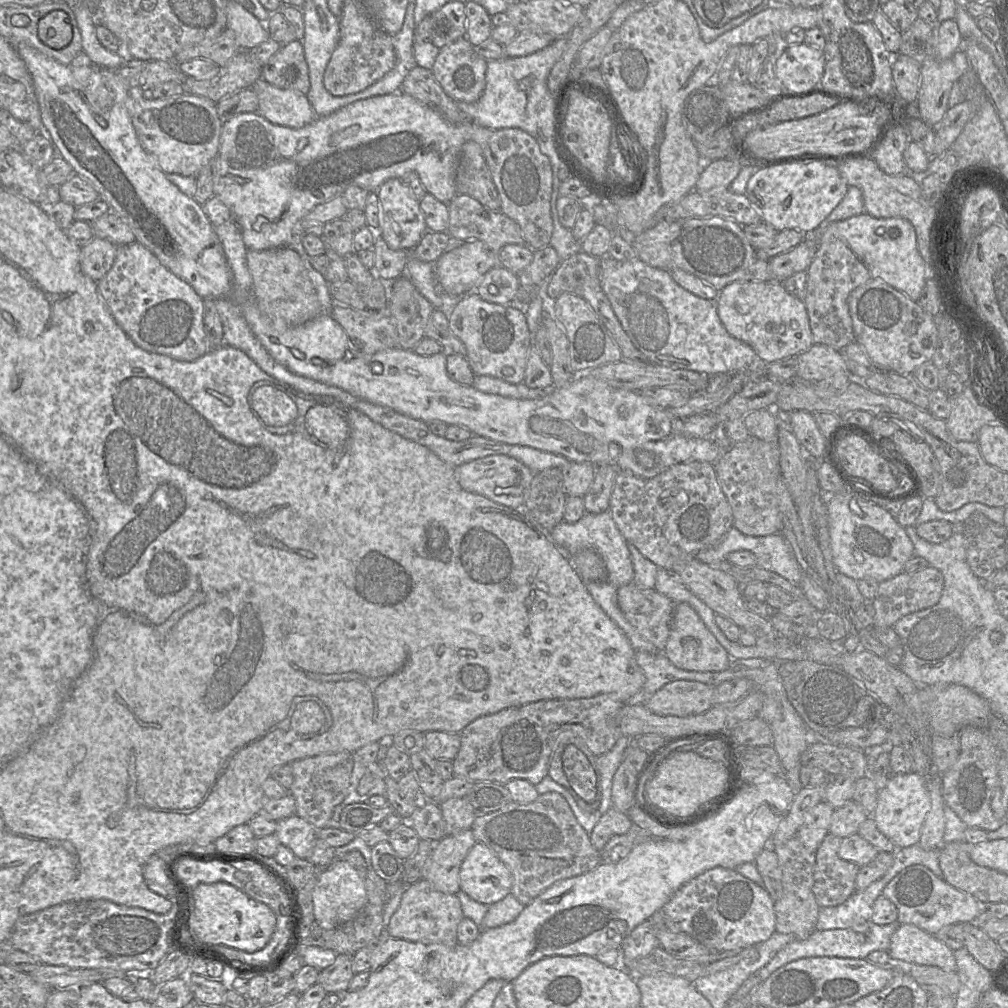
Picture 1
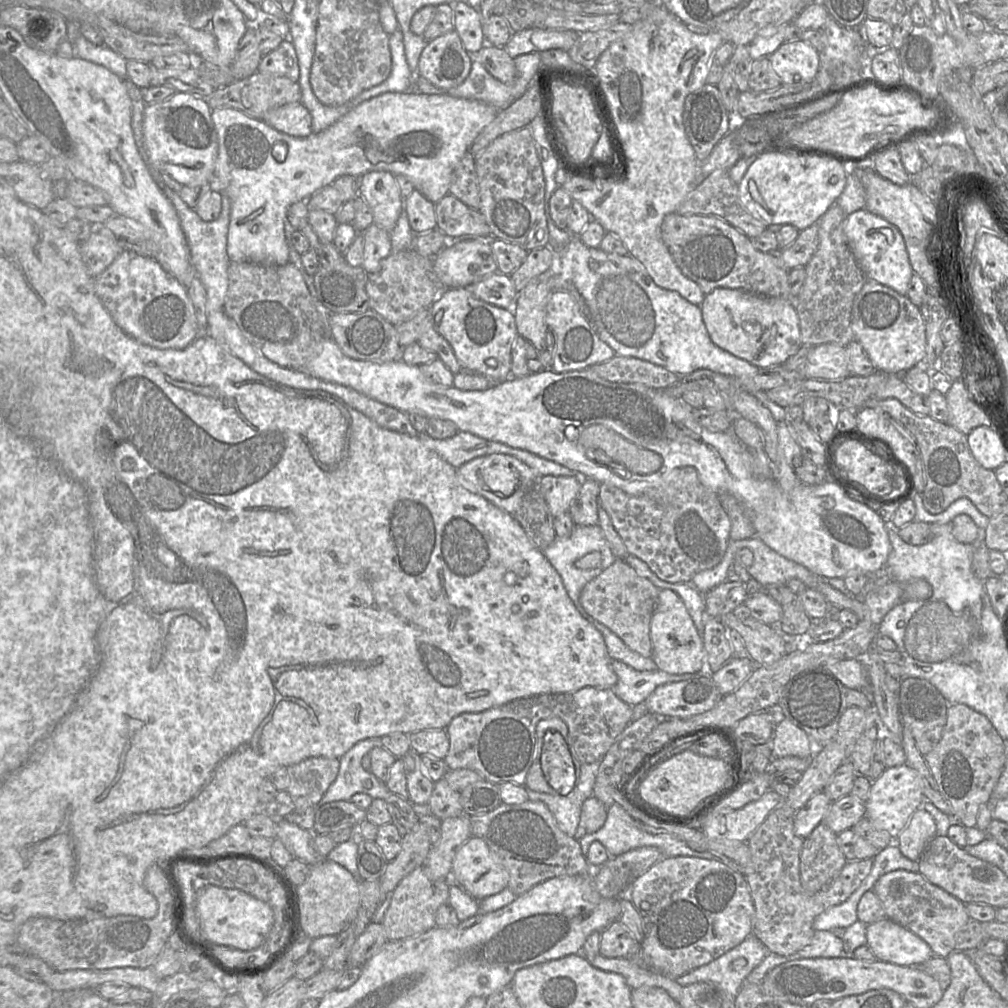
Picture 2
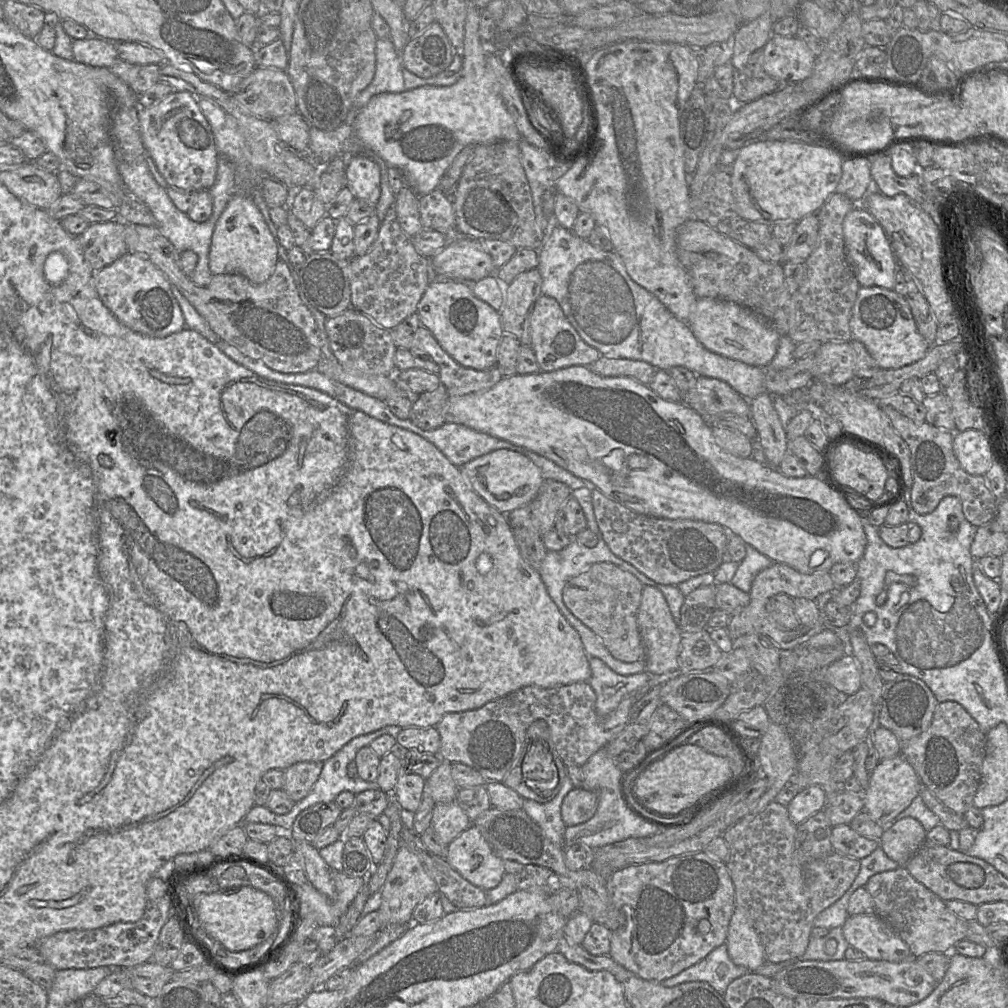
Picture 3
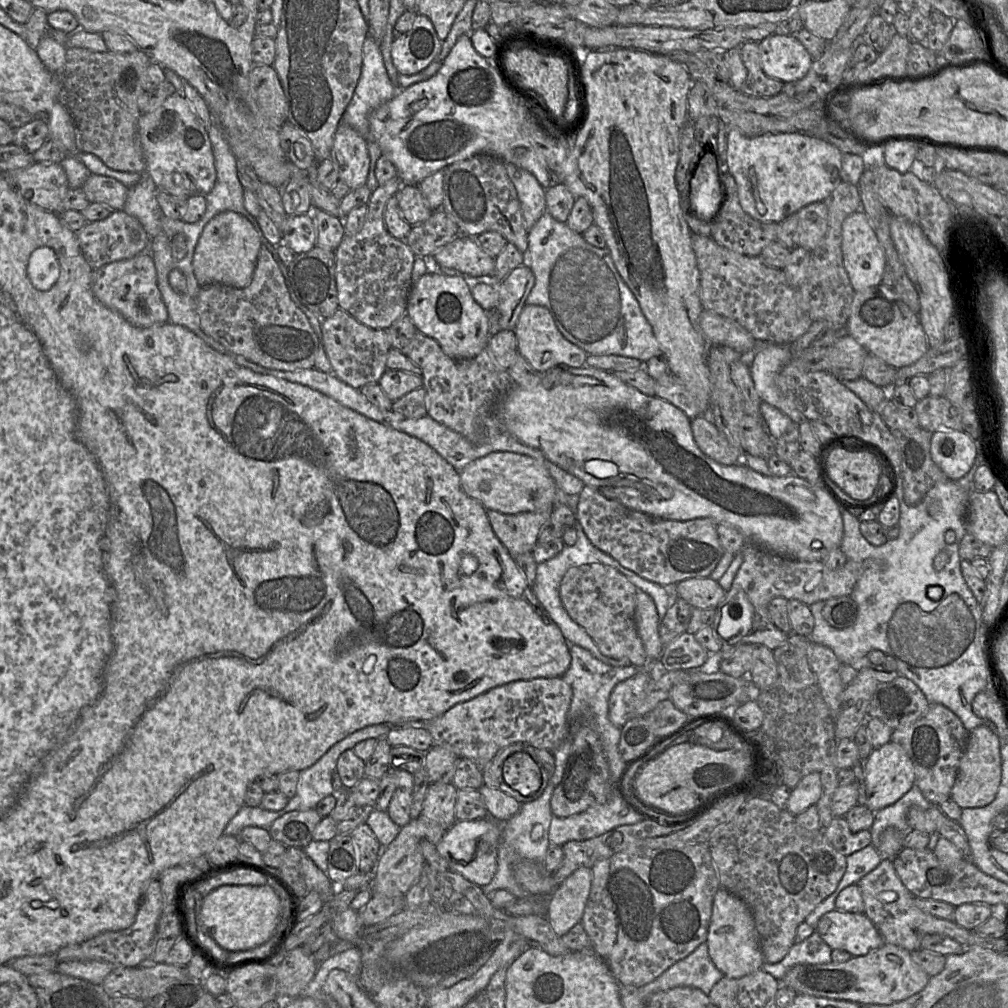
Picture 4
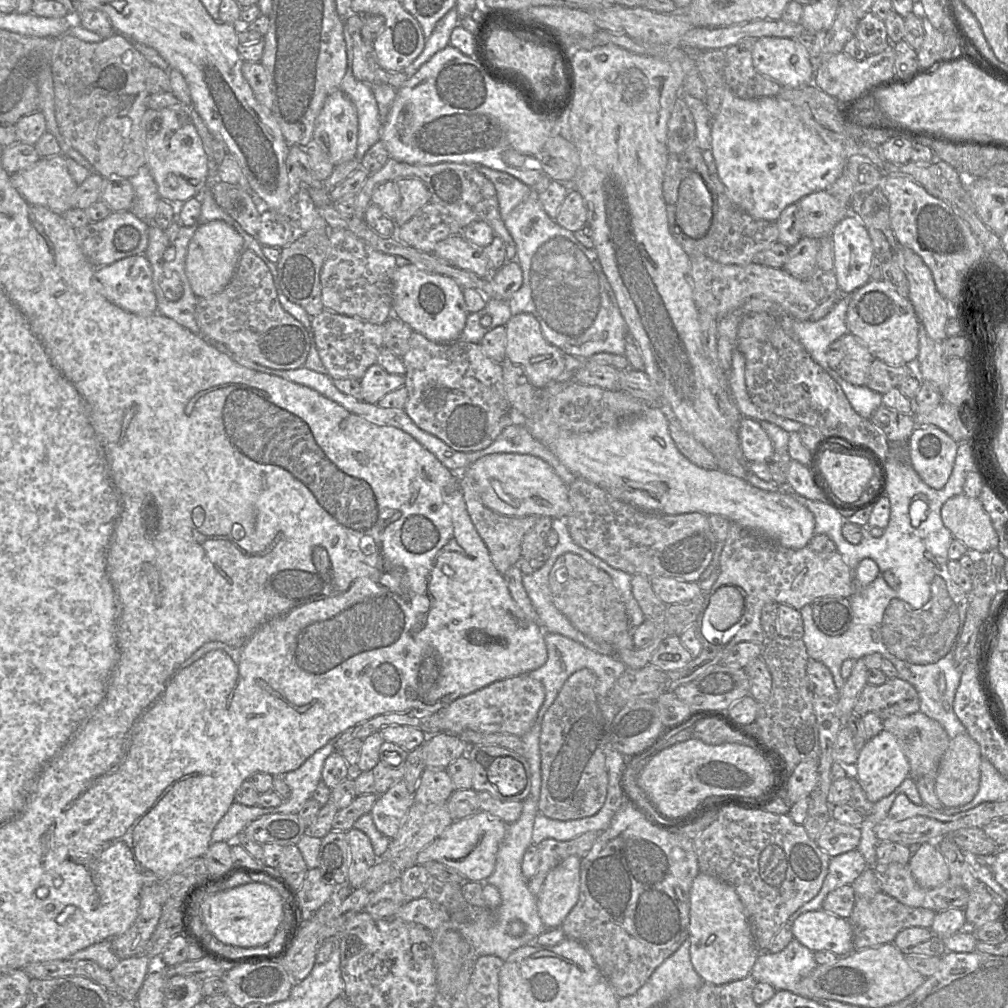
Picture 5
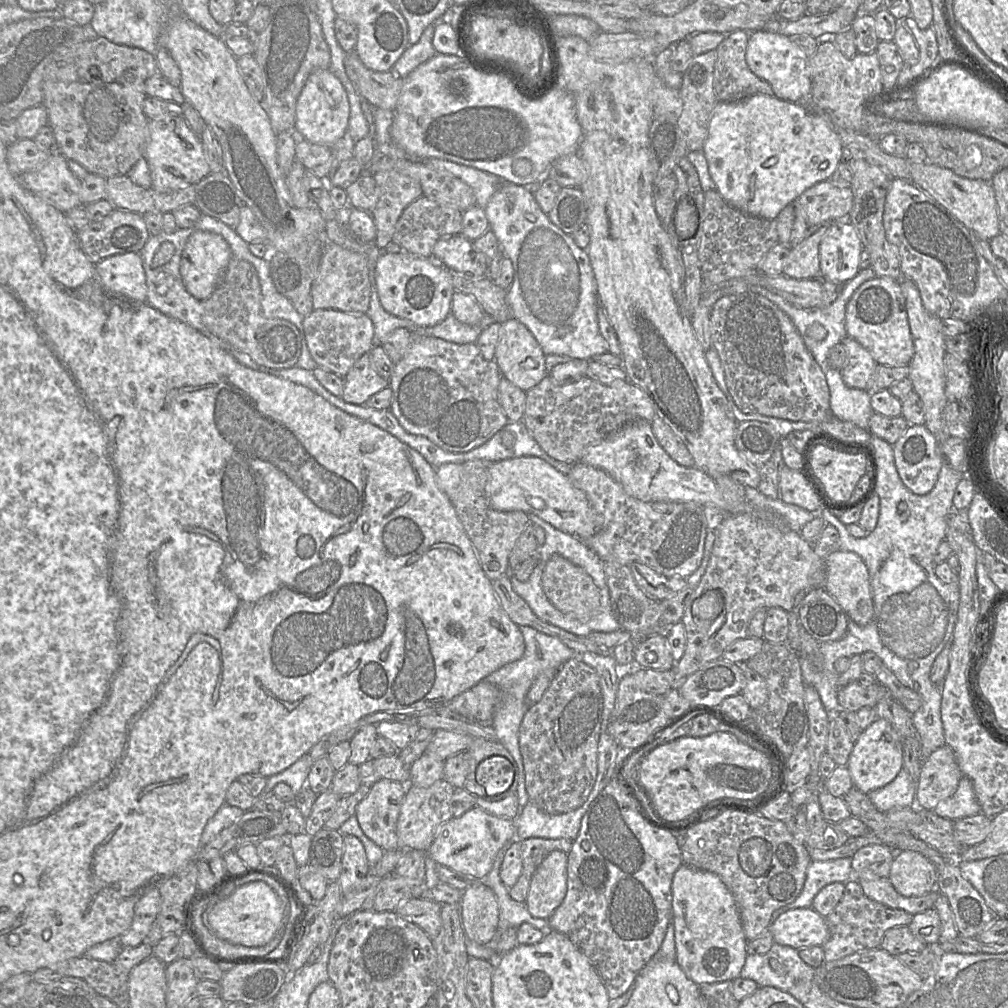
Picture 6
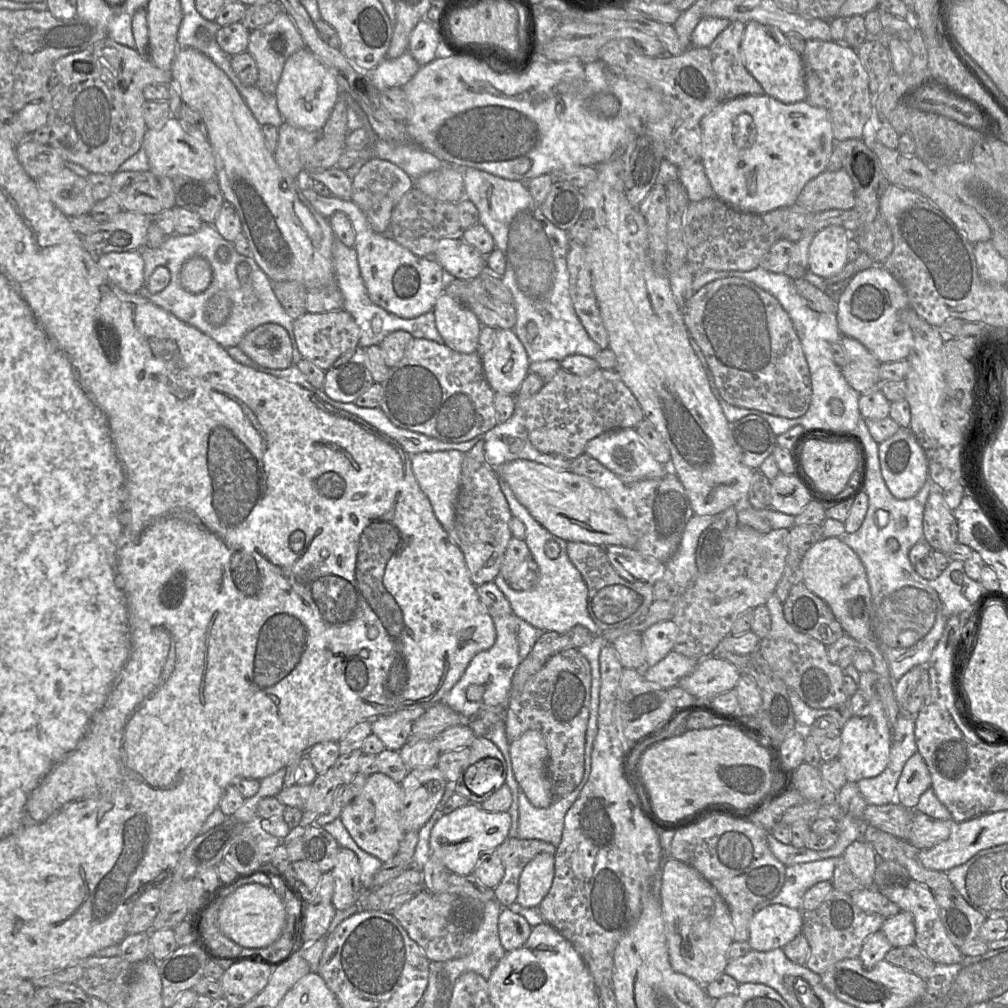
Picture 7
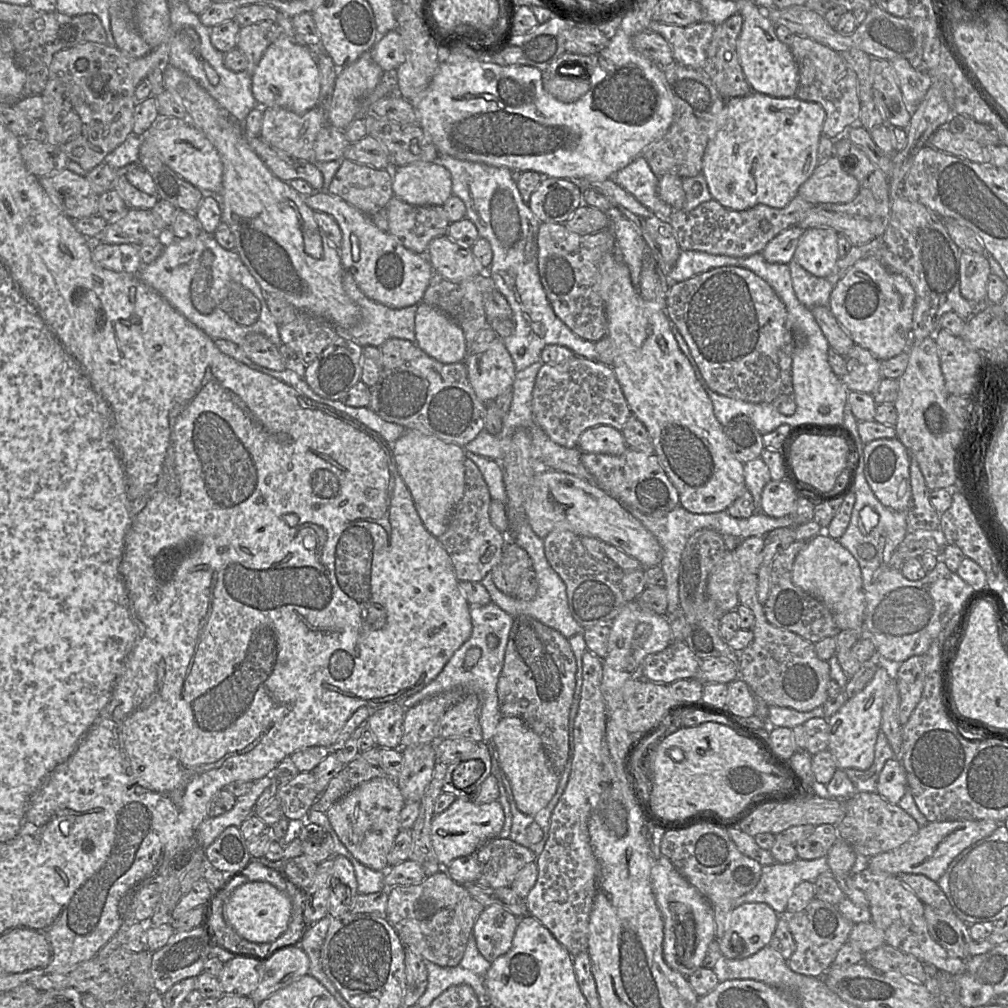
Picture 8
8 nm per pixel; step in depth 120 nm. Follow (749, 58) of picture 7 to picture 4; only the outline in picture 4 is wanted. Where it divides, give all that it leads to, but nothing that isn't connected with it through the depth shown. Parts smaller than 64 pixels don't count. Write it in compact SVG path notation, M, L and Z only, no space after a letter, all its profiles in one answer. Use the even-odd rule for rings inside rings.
M777 34L760 41L759 55L764 73L784 83L802 79L814 61L795 36Z

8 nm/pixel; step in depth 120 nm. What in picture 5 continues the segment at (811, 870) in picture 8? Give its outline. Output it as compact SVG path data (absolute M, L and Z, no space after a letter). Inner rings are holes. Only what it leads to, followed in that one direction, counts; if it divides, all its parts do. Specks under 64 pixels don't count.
M856 849L830 858L827 876L818 894L802 905L792 916L822 909L826 895L834 889L851 885L866 869L868 864L864 856Z

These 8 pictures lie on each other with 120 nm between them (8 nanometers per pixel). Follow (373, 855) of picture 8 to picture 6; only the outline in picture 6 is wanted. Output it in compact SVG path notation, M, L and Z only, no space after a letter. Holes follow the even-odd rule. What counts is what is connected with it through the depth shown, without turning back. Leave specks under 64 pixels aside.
M380 778L355 810L364 834L385 852L399 849L397 821L407 785Z

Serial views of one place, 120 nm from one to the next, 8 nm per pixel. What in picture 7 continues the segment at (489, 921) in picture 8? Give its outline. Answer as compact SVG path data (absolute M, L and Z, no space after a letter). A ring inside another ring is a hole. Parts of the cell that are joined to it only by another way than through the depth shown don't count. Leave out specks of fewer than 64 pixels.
M503 908L498 918L498 935L504 950L512 951L525 944L532 931L532 927L526 919Z

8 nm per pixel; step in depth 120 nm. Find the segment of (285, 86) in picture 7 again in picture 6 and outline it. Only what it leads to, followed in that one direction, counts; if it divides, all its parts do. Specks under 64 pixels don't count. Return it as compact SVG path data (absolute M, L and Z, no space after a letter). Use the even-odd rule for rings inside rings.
M330 69L316 70L308 77L296 102L295 130L304 140L332 146L346 132L350 104L347 92Z

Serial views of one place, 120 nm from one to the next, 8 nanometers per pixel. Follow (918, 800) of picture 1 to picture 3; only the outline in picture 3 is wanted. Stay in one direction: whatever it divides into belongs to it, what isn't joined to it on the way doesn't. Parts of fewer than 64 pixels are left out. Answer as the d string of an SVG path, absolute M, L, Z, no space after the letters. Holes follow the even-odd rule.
M901 755L880 760L874 769L868 788L863 792L864 809L883 828L891 826L921 792L920 779L912 765Z

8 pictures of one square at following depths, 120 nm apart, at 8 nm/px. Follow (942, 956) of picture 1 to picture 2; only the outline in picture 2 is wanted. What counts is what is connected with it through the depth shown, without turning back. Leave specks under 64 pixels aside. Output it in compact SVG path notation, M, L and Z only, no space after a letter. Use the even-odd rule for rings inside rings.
M888 918L867 925L866 945L877 960L911 968L934 956L925 941Z

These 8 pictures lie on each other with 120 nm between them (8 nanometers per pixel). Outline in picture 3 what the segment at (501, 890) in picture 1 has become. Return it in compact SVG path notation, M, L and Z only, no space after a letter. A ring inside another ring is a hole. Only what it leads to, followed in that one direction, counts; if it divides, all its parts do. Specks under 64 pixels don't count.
M473 824L446 846L445 859L463 878L485 891L495 888L505 874L502 860Z

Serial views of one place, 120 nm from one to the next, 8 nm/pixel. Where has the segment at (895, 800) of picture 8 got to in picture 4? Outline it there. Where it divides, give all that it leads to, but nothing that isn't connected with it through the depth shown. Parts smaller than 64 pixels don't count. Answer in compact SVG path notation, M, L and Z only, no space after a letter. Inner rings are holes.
M986 725L978 727L969 735L965 753L960 761L951 797L962 809L979 808L991 804L1002 779L1001 741Z

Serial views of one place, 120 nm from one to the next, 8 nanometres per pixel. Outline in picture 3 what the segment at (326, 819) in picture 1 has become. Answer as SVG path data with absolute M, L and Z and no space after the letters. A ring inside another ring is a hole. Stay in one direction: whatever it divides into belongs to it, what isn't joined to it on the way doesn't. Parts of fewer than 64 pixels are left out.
M298 762L284 770L283 790L298 802L309 794L323 768L323 762Z

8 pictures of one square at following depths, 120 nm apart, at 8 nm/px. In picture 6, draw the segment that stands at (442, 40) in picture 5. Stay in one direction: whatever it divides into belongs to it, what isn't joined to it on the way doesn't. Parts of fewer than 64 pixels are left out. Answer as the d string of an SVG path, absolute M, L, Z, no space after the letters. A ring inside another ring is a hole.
M436 23L430 24L424 30L420 40L410 45L404 51L390 71L393 71L400 78L404 79L418 66L425 63L436 54L432 44L435 24Z

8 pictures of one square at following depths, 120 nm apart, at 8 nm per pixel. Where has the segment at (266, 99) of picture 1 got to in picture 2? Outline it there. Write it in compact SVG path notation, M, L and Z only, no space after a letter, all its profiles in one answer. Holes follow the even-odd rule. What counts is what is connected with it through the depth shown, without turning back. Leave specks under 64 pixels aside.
M301 101L272 109L263 120L274 129L293 137L306 137L312 133L311 114Z

